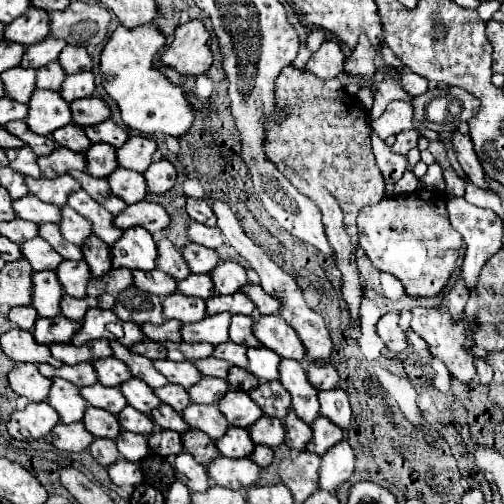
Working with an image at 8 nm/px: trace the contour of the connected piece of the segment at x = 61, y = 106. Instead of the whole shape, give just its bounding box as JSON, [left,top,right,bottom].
[25,90,71,136]

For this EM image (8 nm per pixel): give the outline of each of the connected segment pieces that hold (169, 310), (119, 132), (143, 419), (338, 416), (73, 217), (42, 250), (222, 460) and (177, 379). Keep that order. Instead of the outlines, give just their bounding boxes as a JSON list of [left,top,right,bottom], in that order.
[[163,292,205,324],[83,120,129,148],[117,406,155,436],[317,388,351,430],[59,206,91,246],[21,236,63,270],[207,456,259,490],[153,360,201,390]]

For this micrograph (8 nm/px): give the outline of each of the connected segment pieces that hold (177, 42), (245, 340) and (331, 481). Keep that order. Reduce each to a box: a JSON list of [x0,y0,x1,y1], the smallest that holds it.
[[159,20,213,76],[229,314,261,346],[319,440,355,490]]

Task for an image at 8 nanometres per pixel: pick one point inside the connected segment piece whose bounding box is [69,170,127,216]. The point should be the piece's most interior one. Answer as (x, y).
(97, 188)

